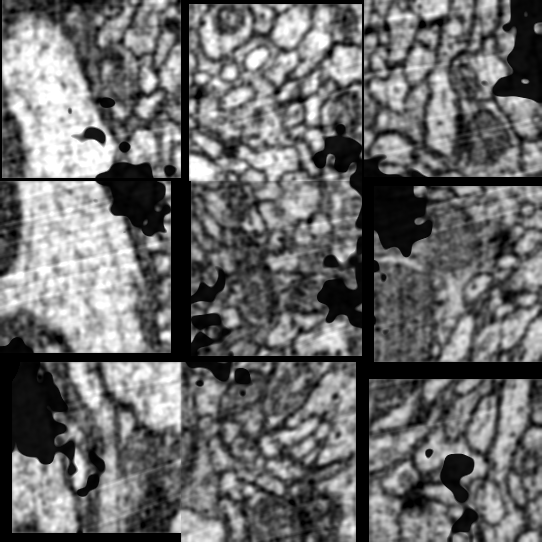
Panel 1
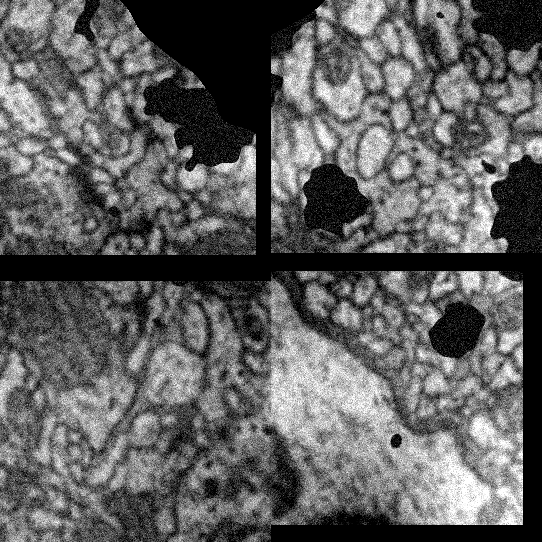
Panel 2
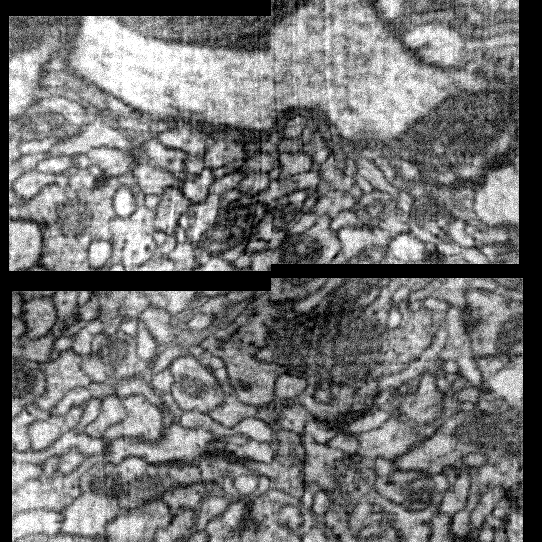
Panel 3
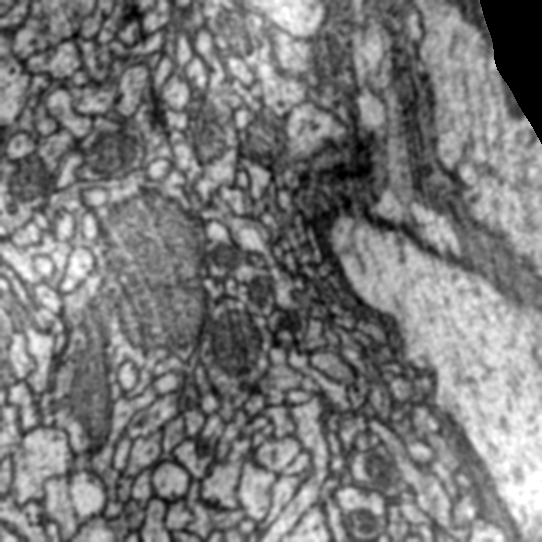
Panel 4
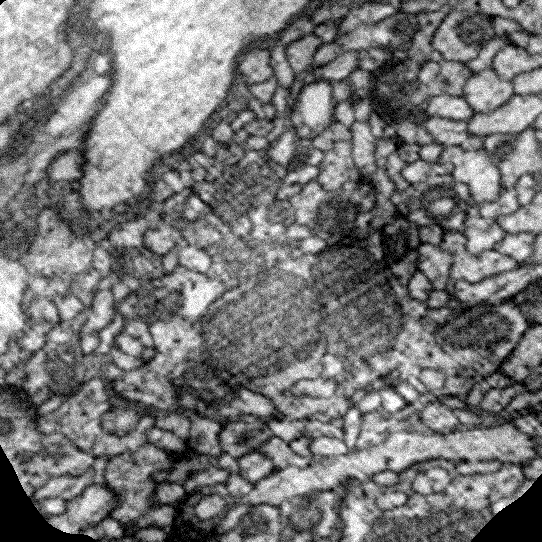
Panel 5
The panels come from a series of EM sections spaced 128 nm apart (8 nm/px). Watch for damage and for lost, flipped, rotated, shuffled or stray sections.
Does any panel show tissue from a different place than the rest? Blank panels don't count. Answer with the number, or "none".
none

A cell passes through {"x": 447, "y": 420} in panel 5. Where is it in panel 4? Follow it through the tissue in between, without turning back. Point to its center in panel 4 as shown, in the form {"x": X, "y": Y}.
{"x": 21, "y": 363}

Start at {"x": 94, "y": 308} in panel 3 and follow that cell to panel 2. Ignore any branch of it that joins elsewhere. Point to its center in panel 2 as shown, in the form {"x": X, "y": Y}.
{"x": 422, "y": 118}

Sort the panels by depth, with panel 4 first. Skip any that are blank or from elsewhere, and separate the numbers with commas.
4, 5, 1, 2, 3

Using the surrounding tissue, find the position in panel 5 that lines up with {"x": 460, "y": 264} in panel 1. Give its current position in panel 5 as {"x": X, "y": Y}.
{"x": 346, "y": 355}

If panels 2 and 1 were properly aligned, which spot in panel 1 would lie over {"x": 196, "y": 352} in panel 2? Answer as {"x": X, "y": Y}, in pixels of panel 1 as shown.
{"x": 473, "y": 449}

